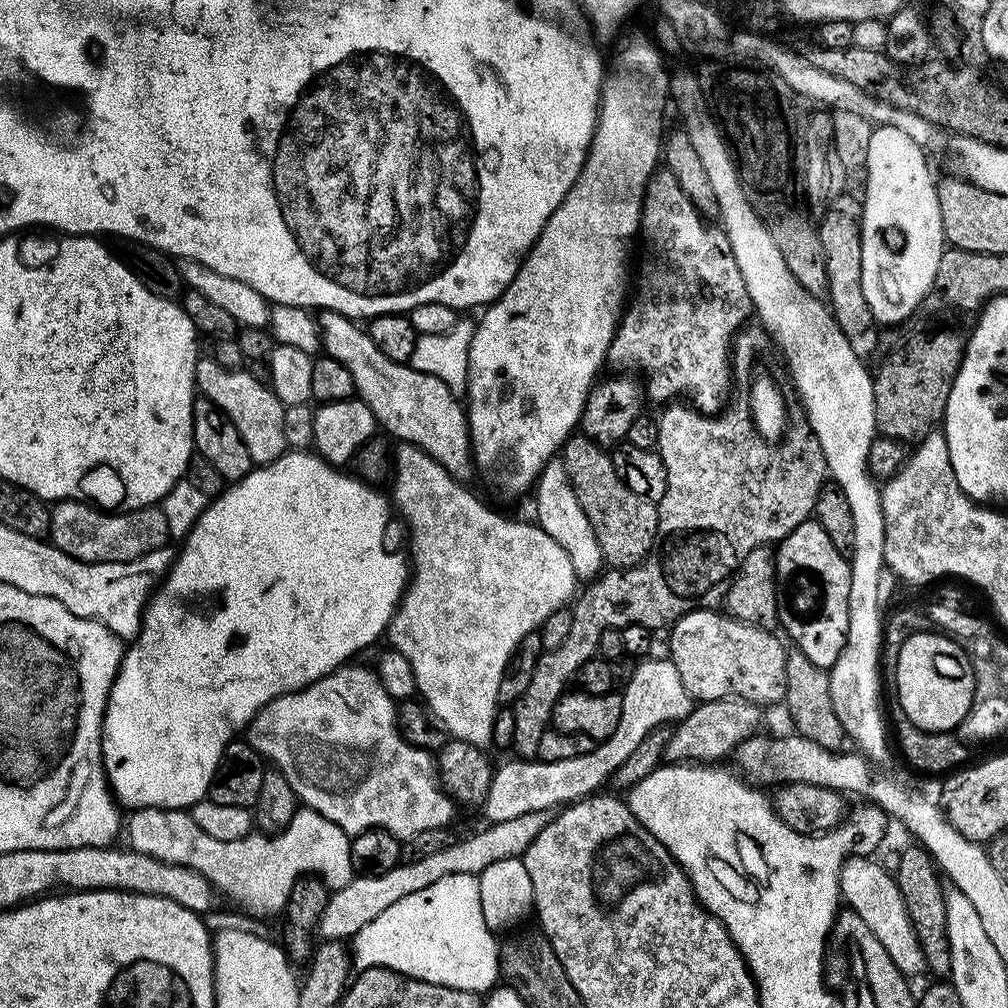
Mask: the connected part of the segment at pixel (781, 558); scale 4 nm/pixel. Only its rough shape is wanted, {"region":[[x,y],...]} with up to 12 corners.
{"region":[[815,519],[776,553],[779,627],[831,670],[852,565]]}

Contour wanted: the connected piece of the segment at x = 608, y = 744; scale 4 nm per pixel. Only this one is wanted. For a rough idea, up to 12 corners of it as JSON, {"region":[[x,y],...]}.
{"region":[[641,659],[618,726],[566,762],[512,758],[482,811],[495,822],[593,795],[649,732],[690,715],[671,659]]}

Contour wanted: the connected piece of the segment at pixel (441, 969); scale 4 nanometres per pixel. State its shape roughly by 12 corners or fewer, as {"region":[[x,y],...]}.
{"region":[[447,874],[353,937],[353,965],[477,994],[500,978],[477,875]]}

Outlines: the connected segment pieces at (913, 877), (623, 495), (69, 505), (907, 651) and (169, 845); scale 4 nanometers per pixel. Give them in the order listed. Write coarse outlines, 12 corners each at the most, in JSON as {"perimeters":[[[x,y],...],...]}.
{"perimeters":[[[924,848],[906,849],[894,877],[927,967],[952,970],[946,888]],[[588,436],[562,449],[605,565],[643,564],[657,505],[618,478]],[[58,500],[47,539],[82,562],[134,562],[170,537],[158,506]],[[914,633],[898,655],[902,710],[952,732],[976,692],[951,635]],[[139,808],[131,851],[202,874],[256,918],[303,876],[356,876],[351,837],[310,808],[218,842],[183,809]]]}

